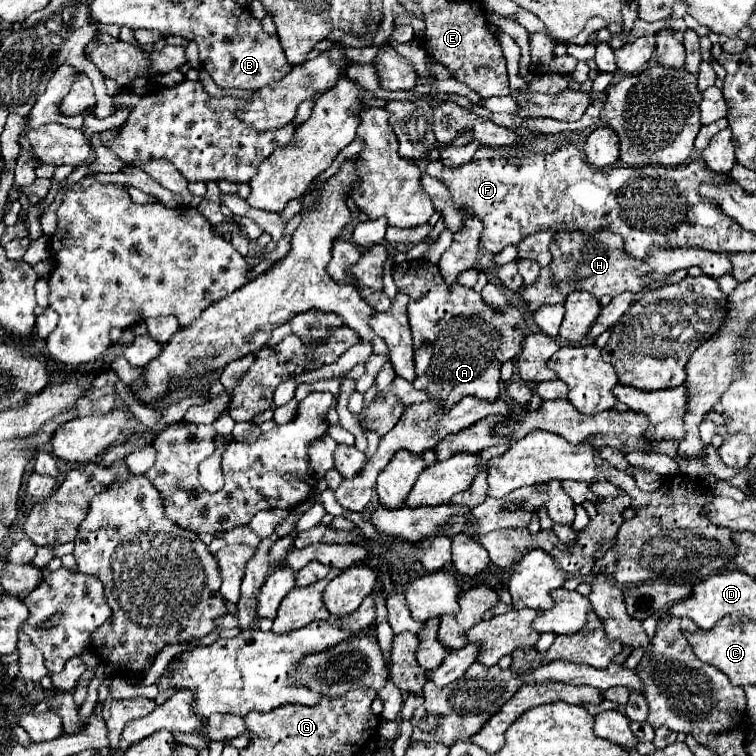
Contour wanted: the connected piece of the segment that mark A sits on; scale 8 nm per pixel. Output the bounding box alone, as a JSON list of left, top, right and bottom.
[393,260,527,412]

